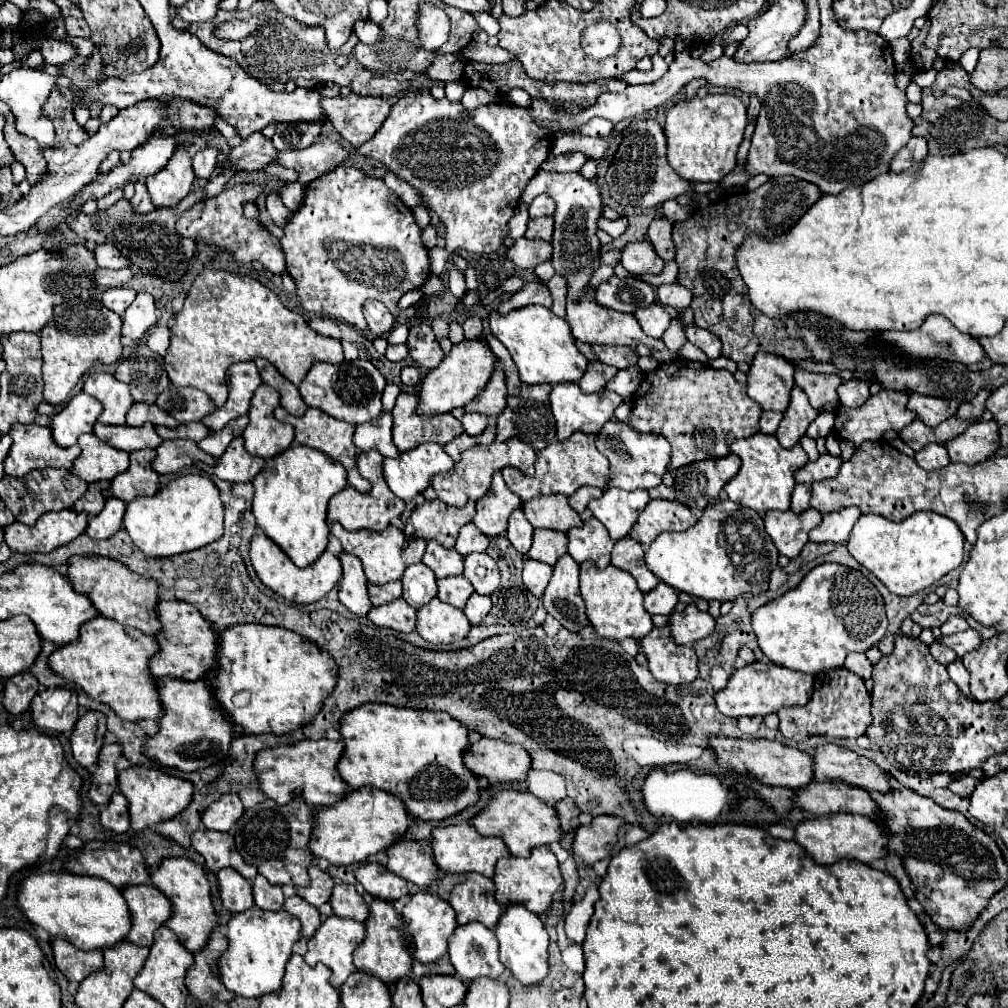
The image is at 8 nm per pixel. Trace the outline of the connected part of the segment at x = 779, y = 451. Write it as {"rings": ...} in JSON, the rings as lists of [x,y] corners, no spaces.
{"rings":[[[755,434],[747,440],[737,440],[731,444],[731,452],[741,458],[741,468],[735,478],[731,478],[725,484],[725,492],[729,500],[753,508],[759,514],[765,514],[769,510],[789,510],[791,502],[791,492],[795,486],[793,474],[807,464],[807,454],[805,450],[797,444],[793,448],[783,448],[775,436],[765,436],[765,434]]]}

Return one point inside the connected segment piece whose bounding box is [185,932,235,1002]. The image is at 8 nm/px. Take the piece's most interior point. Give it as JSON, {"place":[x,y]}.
{"place":[201,980]}

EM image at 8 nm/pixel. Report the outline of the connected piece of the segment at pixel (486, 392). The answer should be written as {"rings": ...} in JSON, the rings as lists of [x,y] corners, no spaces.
{"rings":[[[497,357],[497,366],[493,378],[489,380],[487,388],[481,390],[481,394],[477,394],[477,398],[473,398],[465,410],[467,412],[481,412],[489,418],[497,418],[505,406],[507,406],[507,384],[505,384],[505,366],[499,357]]]}

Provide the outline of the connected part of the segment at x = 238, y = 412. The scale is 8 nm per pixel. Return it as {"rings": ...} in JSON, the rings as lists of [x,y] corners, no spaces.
{"rings":[[[239,362],[229,366],[229,398],[223,408],[217,408],[209,418],[203,418],[205,426],[209,426],[213,432],[227,426],[229,420],[235,420],[239,416],[245,416],[251,406],[251,398],[261,384],[259,370],[255,362]]]}

